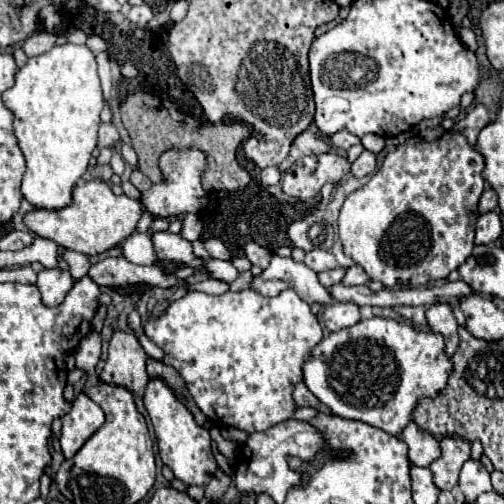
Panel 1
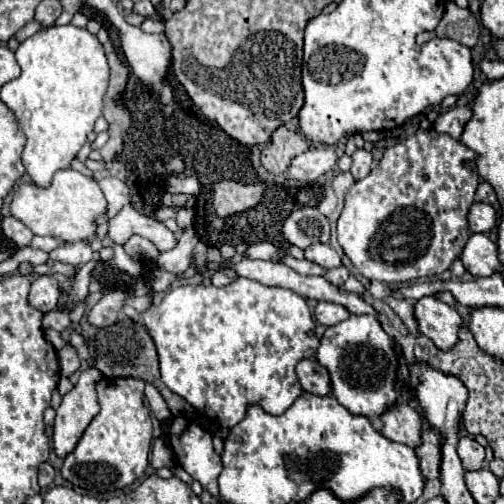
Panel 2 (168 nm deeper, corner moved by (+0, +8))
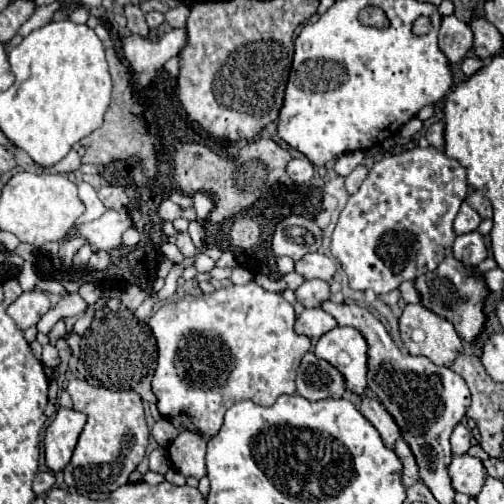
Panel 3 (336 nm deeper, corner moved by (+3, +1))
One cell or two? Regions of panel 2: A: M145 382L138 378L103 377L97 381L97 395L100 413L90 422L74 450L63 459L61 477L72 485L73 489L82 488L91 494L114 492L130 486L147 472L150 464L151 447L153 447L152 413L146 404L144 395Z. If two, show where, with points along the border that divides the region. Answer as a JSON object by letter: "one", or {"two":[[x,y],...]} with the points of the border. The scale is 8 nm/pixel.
{"A":"one"}

